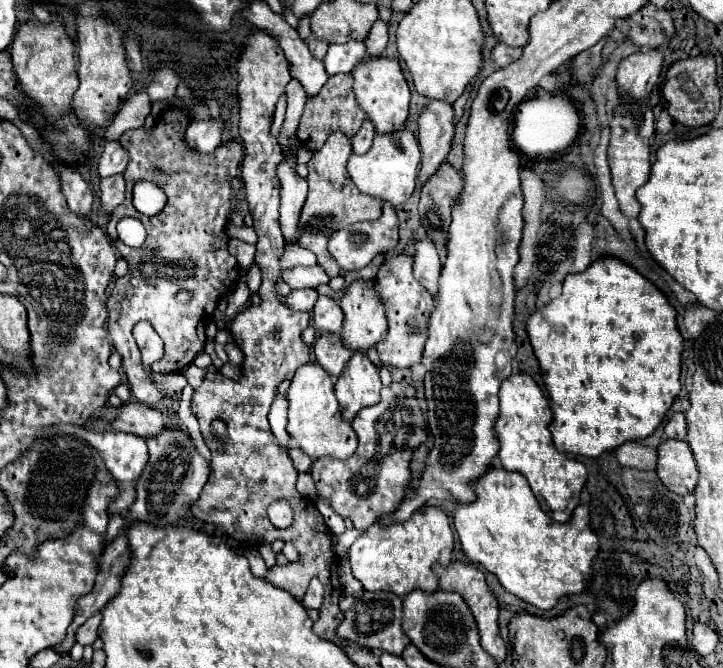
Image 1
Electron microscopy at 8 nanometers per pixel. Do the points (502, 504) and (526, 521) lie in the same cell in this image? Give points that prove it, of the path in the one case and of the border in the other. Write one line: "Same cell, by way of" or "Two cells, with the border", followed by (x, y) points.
Same cell, by way of (509, 520)

